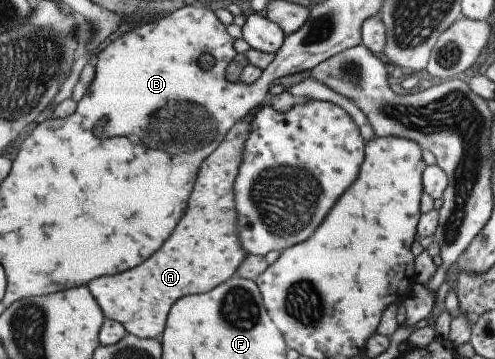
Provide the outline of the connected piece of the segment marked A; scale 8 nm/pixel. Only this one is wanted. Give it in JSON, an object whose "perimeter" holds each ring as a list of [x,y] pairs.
{"perimeter":[[[237,121],[229,128],[219,146],[208,157],[205,157],[199,166],[191,194],[187,199],[185,214],[181,216],[169,238],[153,254],[150,254],[149,258],[129,270],[97,277],[86,284],[105,319],[119,322],[125,328],[126,333],[140,339],[159,339],[163,332],[166,314],[173,302],[185,295],[207,292],[235,274],[236,268],[241,264],[246,253],[237,238],[233,181],[237,176],[247,136],[249,136],[249,123]]]}

